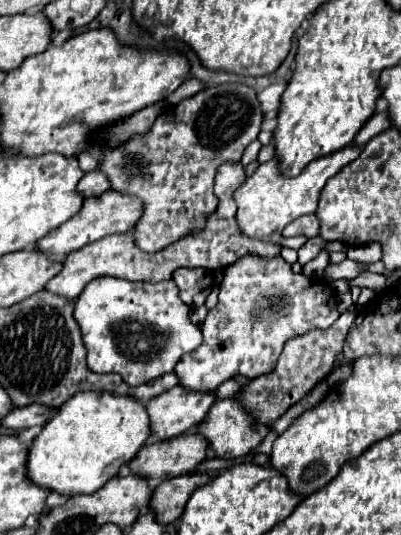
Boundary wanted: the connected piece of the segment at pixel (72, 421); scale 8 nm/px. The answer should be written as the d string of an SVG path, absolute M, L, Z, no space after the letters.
M78 392L62 404L34 438L26 460L28 480L66 496L92 494L114 478L122 464L134 458L148 436L150 420L138 400L108 392Z

